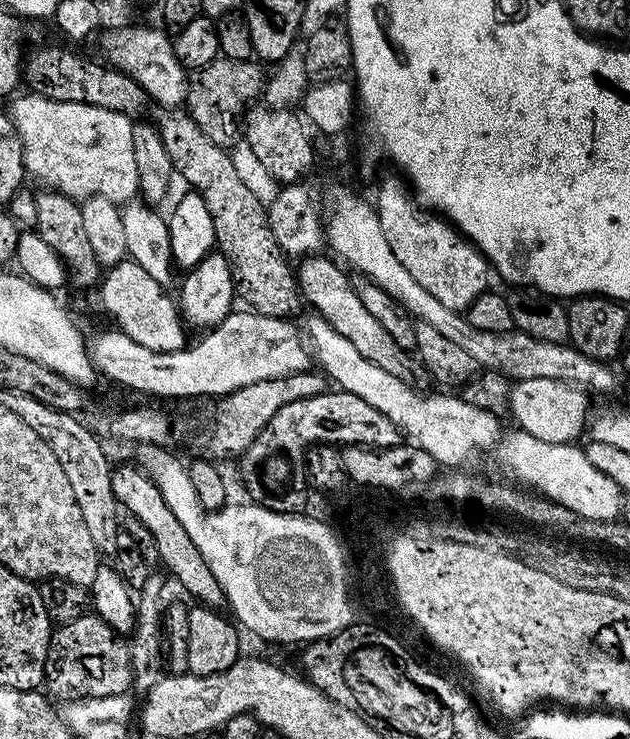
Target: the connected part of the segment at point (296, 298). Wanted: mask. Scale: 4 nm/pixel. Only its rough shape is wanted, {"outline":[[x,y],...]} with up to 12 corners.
{"outline":[[152,106],[253,312],[302,305],[265,201],[187,111]]}

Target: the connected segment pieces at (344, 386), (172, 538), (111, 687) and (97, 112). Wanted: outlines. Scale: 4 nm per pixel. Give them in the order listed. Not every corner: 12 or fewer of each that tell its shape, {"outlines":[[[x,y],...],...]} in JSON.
{"outlines":[[[309,316],[314,360],[441,467],[502,434],[497,415],[423,391]],[[148,473],[112,474],[118,504],[139,518],[161,562],[196,599],[226,600]],[[97,614],[53,631],[44,684],[61,701],[123,696],[129,641]],[[17,95],[24,171],[77,202],[139,193],[133,121]]]}

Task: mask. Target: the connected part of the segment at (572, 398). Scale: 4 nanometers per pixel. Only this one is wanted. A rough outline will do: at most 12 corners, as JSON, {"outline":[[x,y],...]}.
{"outline":[[554,378],[518,380],[510,413],[551,444],[579,441],[585,389]]}

